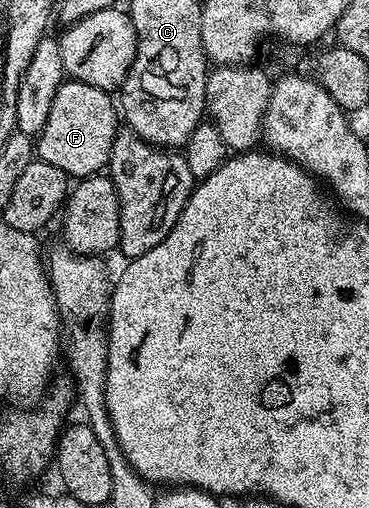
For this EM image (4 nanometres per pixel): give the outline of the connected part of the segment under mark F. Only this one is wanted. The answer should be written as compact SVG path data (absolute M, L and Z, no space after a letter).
M66 78L56 90L48 120L36 137L36 156L56 166L68 178L96 176L109 165L112 142L119 130L120 112L111 93Z

